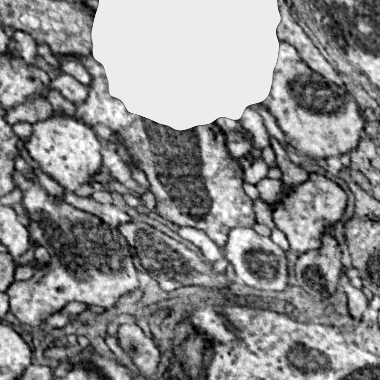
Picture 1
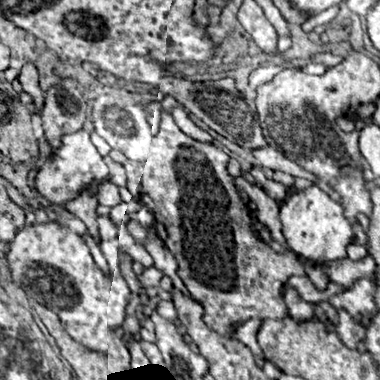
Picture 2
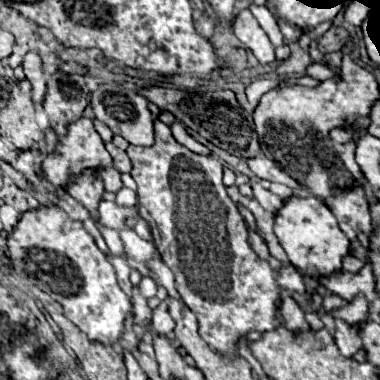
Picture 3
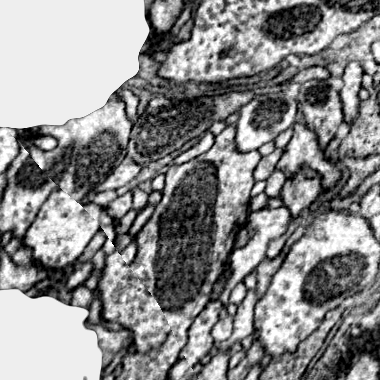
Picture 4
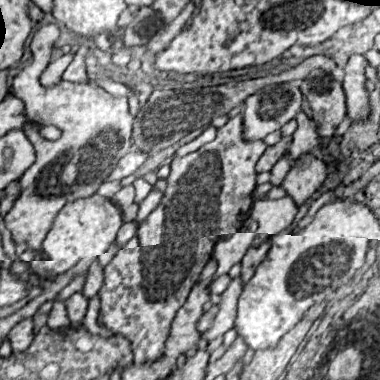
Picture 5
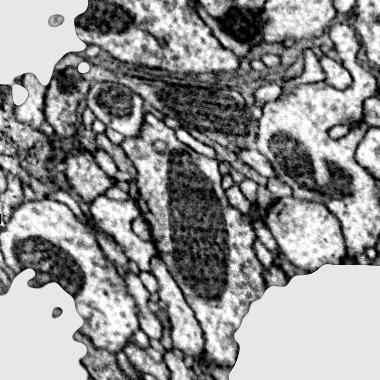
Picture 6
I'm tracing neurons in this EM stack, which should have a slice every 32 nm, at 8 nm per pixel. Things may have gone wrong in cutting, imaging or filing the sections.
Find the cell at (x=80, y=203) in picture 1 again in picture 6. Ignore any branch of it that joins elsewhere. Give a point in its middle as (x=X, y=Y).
(x=253, y=158)

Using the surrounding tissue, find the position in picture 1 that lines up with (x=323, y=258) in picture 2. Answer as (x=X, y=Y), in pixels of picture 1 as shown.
(x=54, y=120)

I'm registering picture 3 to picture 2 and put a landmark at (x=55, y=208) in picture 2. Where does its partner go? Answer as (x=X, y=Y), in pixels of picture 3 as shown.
(x=58, y=195)

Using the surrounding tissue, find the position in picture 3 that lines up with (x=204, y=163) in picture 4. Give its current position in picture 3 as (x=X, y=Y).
(x=181, y=155)

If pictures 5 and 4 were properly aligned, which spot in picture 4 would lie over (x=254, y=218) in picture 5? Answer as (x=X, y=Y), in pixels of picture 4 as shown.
(x=250, y=226)

